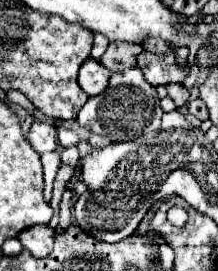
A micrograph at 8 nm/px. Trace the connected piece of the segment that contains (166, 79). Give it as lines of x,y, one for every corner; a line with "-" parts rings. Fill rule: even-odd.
143,49
143,53
137,57
137,67
143,71
147,83
151,83
153,87
183,83
187,77
187,71
185,71
187,65
177,65
175,51
169,51
165,55
155,55

